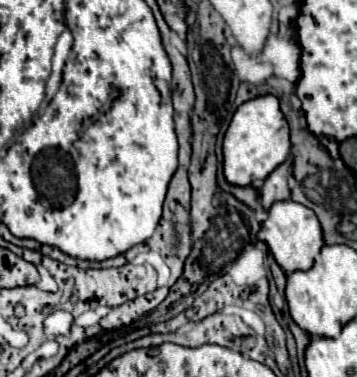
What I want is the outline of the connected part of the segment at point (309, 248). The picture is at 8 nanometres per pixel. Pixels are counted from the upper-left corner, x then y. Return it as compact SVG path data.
M276 201L270 211L268 211L268 219L262 223L260 231L258 231L258 241L264 241L270 249L270 253L274 255L276 263L286 271L286 275L290 275L292 271L306 271L312 267L316 253L322 249L324 241L322 241L322 229L320 223L316 219L316 215L294 201Z

